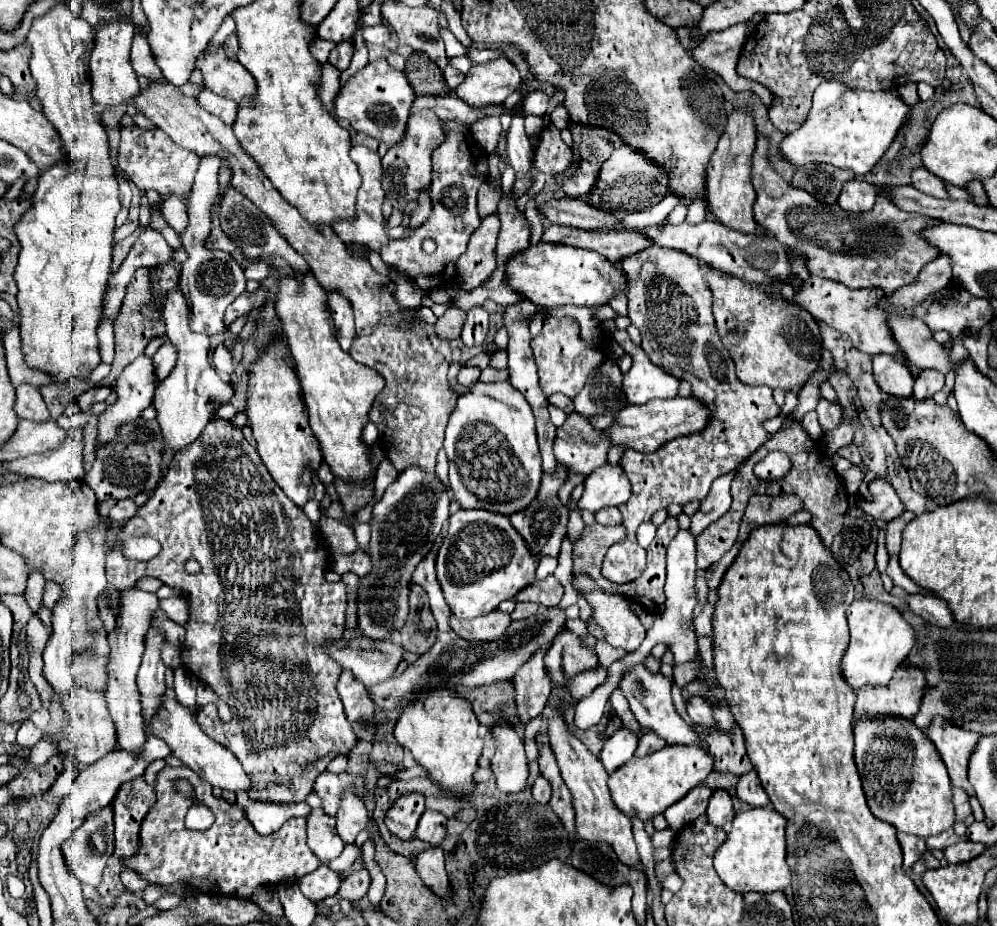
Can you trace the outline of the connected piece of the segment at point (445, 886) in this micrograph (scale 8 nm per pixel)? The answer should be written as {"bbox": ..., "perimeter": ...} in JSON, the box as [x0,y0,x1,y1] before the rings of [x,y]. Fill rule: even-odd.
{"bbox":[414,847,452,899],"perimeter":[[[430,847],[426,851],[422,851],[414,863],[420,879],[424,881],[424,885],[428,885],[438,897],[446,897],[452,899],[452,889],[450,889],[450,881],[446,877],[446,869],[444,869],[444,855],[440,847]]]}

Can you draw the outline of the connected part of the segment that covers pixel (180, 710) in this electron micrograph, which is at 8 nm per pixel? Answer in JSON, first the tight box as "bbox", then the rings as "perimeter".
{"bbox":[148,689,252,793],"perimeter":[[[168,689],[166,697],[164,697],[164,705],[160,705],[160,709],[158,709],[156,717],[150,721],[148,729],[150,729],[156,737],[164,739],[164,741],[170,745],[170,749],[172,749],[170,755],[172,755],[172,757],[180,759],[186,767],[190,767],[192,771],[196,771],[196,773],[198,773],[204,781],[208,781],[212,787],[218,787],[218,789],[222,789],[222,791],[224,791],[224,789],[226,789],[226,791],[234,791],[234,793],[240,791],[240,789],[244,789],[244,791],[250,789],[250,785],[252,785],[252,783],[250,783],[250,777],[248,777],[248,773],[242,769],[242,765],[240,765],[240,761],[236,759],[236,755],[234,755],[232,751],[228,751],[224,745],[212,741],[212,739],[196,725],[196,715],[194,715],[194,711],[182,707],[182,705],[176,701],[172,689]]]}

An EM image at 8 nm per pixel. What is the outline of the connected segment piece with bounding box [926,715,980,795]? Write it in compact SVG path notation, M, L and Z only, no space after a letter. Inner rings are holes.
M936 715L932 719L932 725L926 729L926 737L934 743L938 755L942 757L952 785L964 789L968 795L974 795L974 789L968 783L966 769L968 769L968 753L972 751L972 745L976 745L980 735L956 727L948 719Z

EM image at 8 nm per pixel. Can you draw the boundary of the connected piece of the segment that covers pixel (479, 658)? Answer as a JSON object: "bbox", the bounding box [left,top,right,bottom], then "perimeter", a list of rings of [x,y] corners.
{"bbox":[368,541,566,711],"perimeter":[[[438,541],[432,551],[420,561],[416,567],[412,581],[422,585],[424,591],[430,597],[430,607],[434,613],[434,619],[438,623],[438,637],[432,649],[424,655],[420,655],[412,665],[402,675],[394,675],[384,683],[378,683],[368,689],[370,699],[384,711],[392,709],[404,709],[408,703],[416,701],[420,693],[432,691],[432,689],[456,689],[458,685],[464,687],[478,687],[478,685],[490,685],[494,681],[508,681],[514,677],[514,673],[538,651],[538,649],[550,649],[552,641],[560,635],[560,629],[566,629],[566,613],[558,607],[540,607],[536,615],[520,621],[512,621],[510,627],[506,629],[502,641],[492,641],[492,643],[472,643],[456,637],[452,629],[448,627],[448,617],[450,617],[450,607],[444,601],[442,587],[436,577],[436,557],[442,541]]]}

